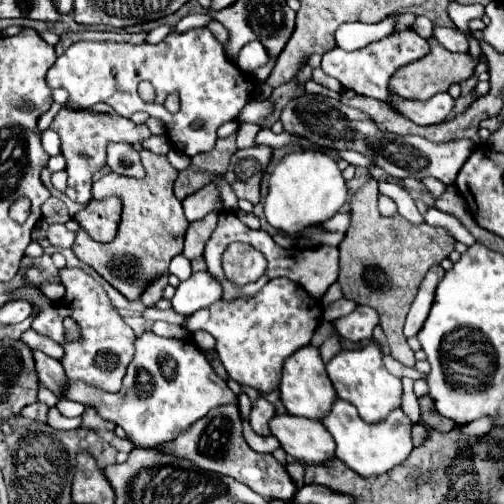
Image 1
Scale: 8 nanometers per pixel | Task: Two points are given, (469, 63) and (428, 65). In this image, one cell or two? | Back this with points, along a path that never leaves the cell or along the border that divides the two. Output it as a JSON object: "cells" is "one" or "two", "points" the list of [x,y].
{"cells":"one","points":[[460,65]]}

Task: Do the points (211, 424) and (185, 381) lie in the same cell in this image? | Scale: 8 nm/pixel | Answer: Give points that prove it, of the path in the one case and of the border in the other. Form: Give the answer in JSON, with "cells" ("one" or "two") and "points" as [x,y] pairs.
{"cells":"two","points":[[152,448],[157,444],[175,440],[195,422],[207,416],[213,408],[237,402]]}

